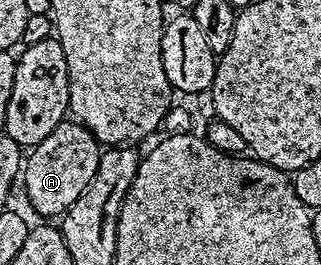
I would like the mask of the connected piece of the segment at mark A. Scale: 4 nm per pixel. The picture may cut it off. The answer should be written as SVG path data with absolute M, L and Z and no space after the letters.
M71 118L64 119L49 138L30 149L21 172L21 184L27 187L27 200L32 210L43 216L39 218L62 217L67 208L81 198L81 190L85 190L93 174L97 174L100 151L101 145L91 131Z

